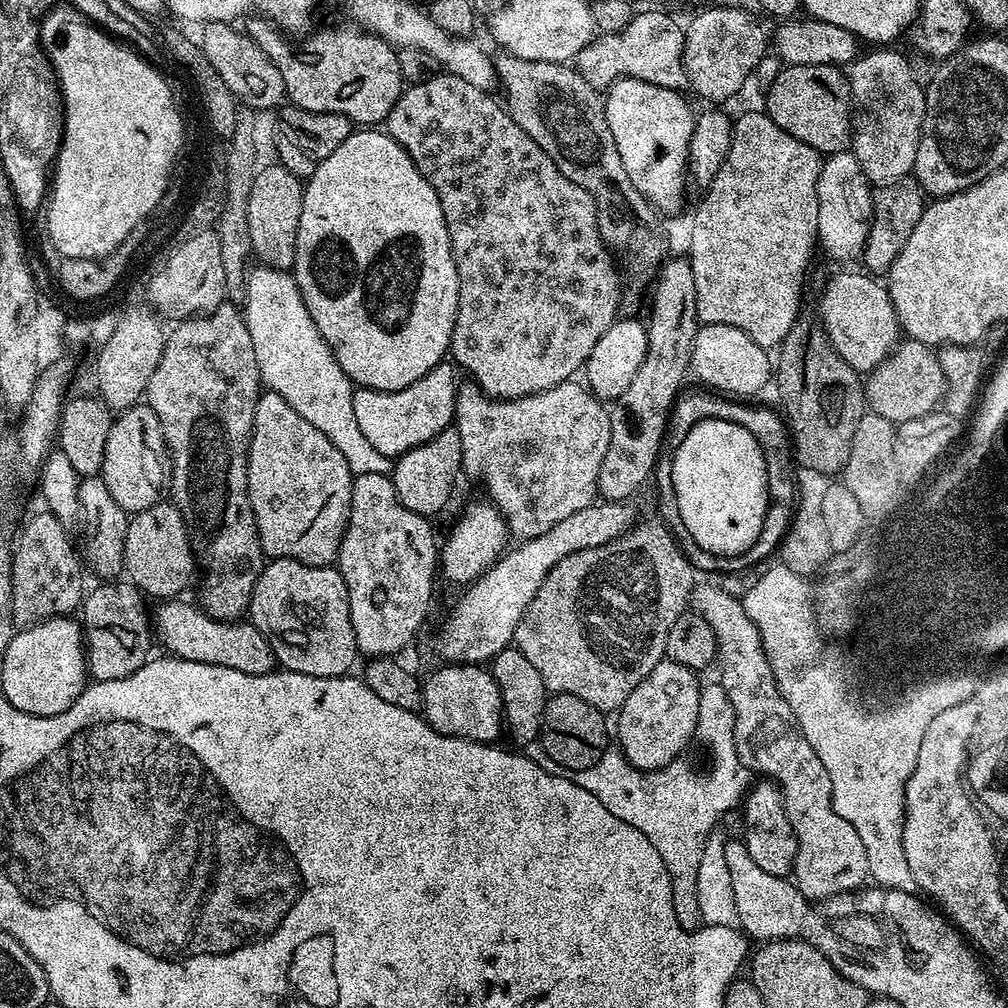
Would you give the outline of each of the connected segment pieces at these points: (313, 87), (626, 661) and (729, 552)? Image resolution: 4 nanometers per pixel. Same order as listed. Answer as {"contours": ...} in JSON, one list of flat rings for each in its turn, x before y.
{"contours":[[[255,15,247,21,247,24,246,31,249,38,256,43,258,50,262,50,262,54,266,54,266,58,270,58,270,62,274,62,274,66,278,66,278,74,282,74,285,97,297,108,305,108,311,112,342,114,356,126,380,126,387,121,390,110,394,110,394,102,398,102,401,92,406,87,398,70,397,49,380,36,374,36,355,26,313,31,304,38,309,40,302,41,300,48,295,48,288,41,291,39,263,16]],[[641,519,635,528,630,529,625,536,619,536,614,542,590,550,571,552,569,556,562,558,562,562,553,566,546,580,542,582,538,594,534,594,534,600,530,602,526,614,522,614,522,622,518,622,514,646,519,652,526,654,527,660,538,669,538,674,542,674,542,682,548,687,549,693,574,694,574,698,590,702,590,706,594,706,602,713,615,713,626,702,626,698,630,698,630,694,636,691,636,687,648,677,650,670,654,670,654,666,658,666,661,660,665,659,666,638,670,638,670,626,678,622,678,618,689,607,692,598,694,591,692,576,694,577,692,563,677,546,675,535,667,531,659,519]],[[699,420,689,432,681,435,680,444,671,455,670,487,678,498,675,511,680,516,683,531,688,532,690,538,694,538,694,542,708,552,709,557,740,556,750,550,762,534,762,522,768,509,766,462,754,434,729,420]]]}

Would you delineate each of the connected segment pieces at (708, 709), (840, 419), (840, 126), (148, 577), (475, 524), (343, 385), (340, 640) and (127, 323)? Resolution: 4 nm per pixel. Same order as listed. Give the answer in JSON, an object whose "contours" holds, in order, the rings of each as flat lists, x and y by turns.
{"contours":[[[705,683,700,690,700,713,696,723,698,740,708,744,708,756,712,761,708,764,708,773,695,772,692,768,687,768,684,762,667,764,665,768,659,768,653,772,645,772,643,768,635,768,629,764,624,753,619,750,609,750,594,762,586,770,578,770,571,773,570,778,582,790,590,790,614,818,622,818,622,822,630,822,634,830,642,830,646,838,658,850,662,862,666,865,666,874,670,874,670,890,674,898,674,918,678,918,678,926,687,932,698,932,705,927,702,906,698,902,698,868,702,860,703,846,707,841,707,836,717,827,723,812,728,808,737,807,738,800,728,796,728,771,736,760,736,748,734,747,734,706,730,706,728,695,724,693,719,683]],[[808,314,801,315,800,319,794,322,790,334,786,334,786,338,778,345,776,354,774,388,776,384,777,390,780,391,780,400,784,403,782,412,786,417,795,463,801,469,809,468,812,472,821,472,821,477,824,478,843,473,850,458,850,442,854,442,854,430,866,411,865,381,861,373,855,372,838,354,838,350,834,350,830,338,824,333,823,323,819,319,811,320]],[[789,64,781,68,774,82,764,95,764,112,786,134,806,142,815,152,831,154,849,151,852,142,852,92,848,89,848,76,835,64,811,64,794,66]],[[161,502,135,513,129,519,124,551,124,572,145,597,176,598,198,572,198,561,192,551,188,527,176,505]],[[479,498,473,504,468,504,460,512,460,517,452,524,448,537,443,537,438,548,438,572,452,584,467,586,478,579,480,575,495,560,499,560,510,540,508,524,504,516,487,499]],[[249,267,244,281,242,311,254,342,254,358,258,362,263,387,286,398,310,426,318,426,318,430,338,446,353,477,389,475,393,457,378,454,363,436,358,418,354,418,354,385,342,366,338,366,318,326,314,326,314,318,310,318,310,310,306,310,295,275,283,268]],[[290,558,269,559,256,580,247,615,266,642,270,642,281,669,311,676,346,676,353,671,352,663,358,660,358,653,354,626,350,622,348,591,339,567,310,566]],[[137,311,123,320,111,343,102,346,102,354,94,356,97,388,95,391,109,409,123,410,141,403,148,390,150,374,154,374,162,358,165,339,164,326,158,326,146,312]]]}

